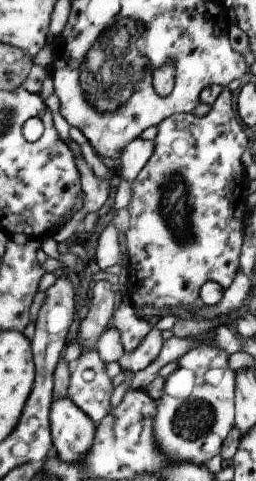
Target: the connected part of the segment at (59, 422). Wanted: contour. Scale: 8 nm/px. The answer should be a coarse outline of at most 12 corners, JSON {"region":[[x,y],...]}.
{"region":[[68,396],[51,403],[53,452],[83,459],[96,424]]}

